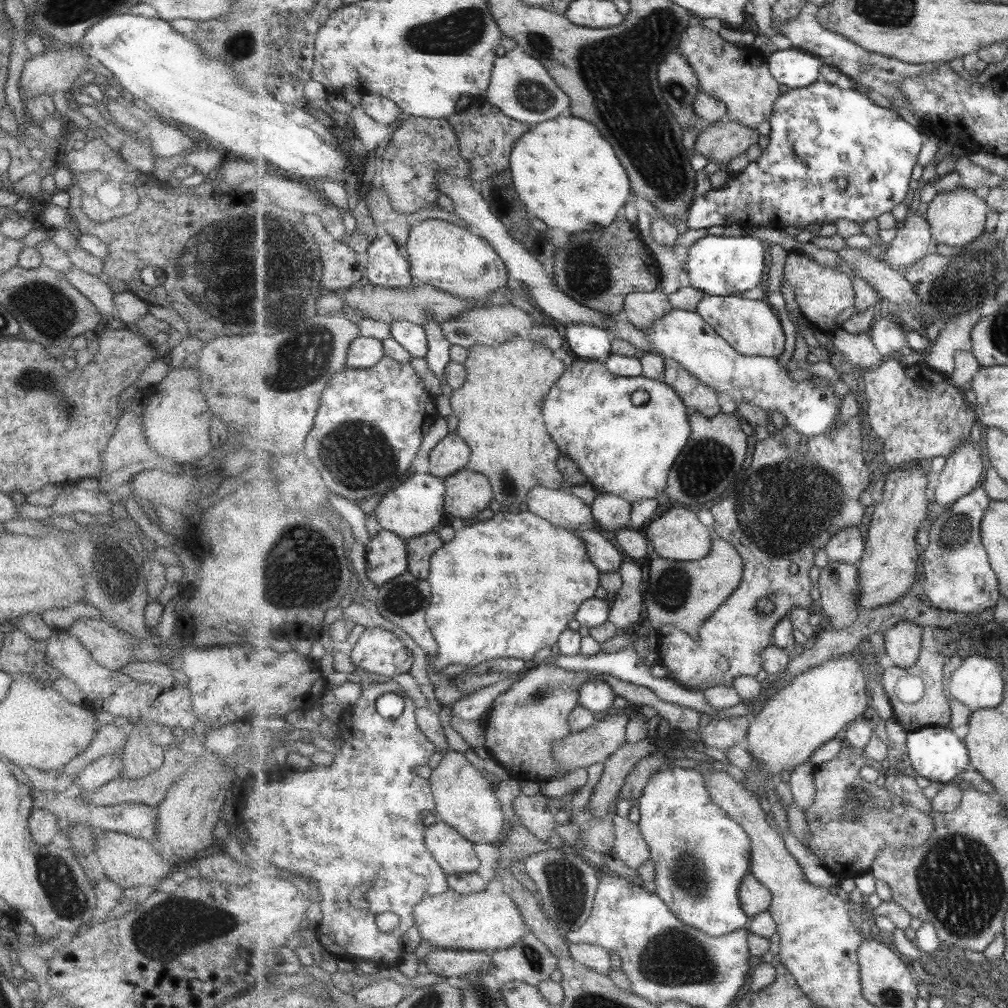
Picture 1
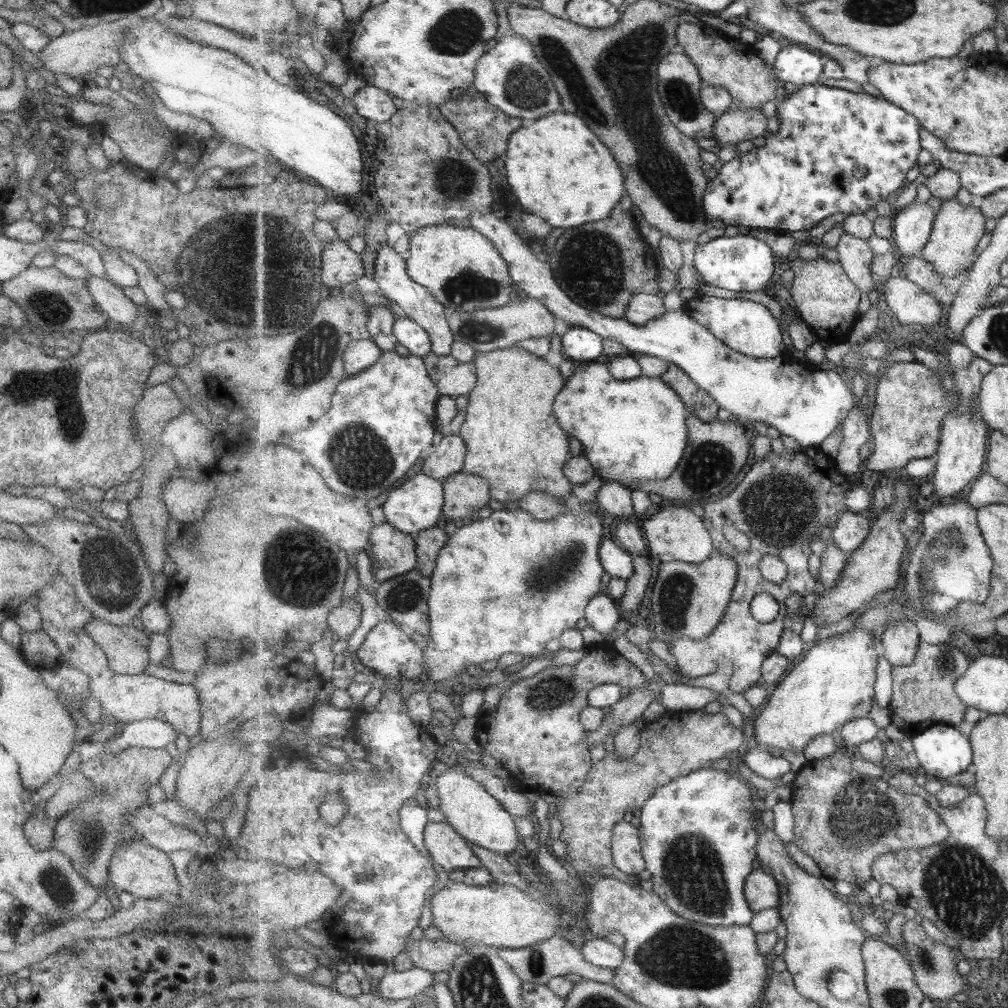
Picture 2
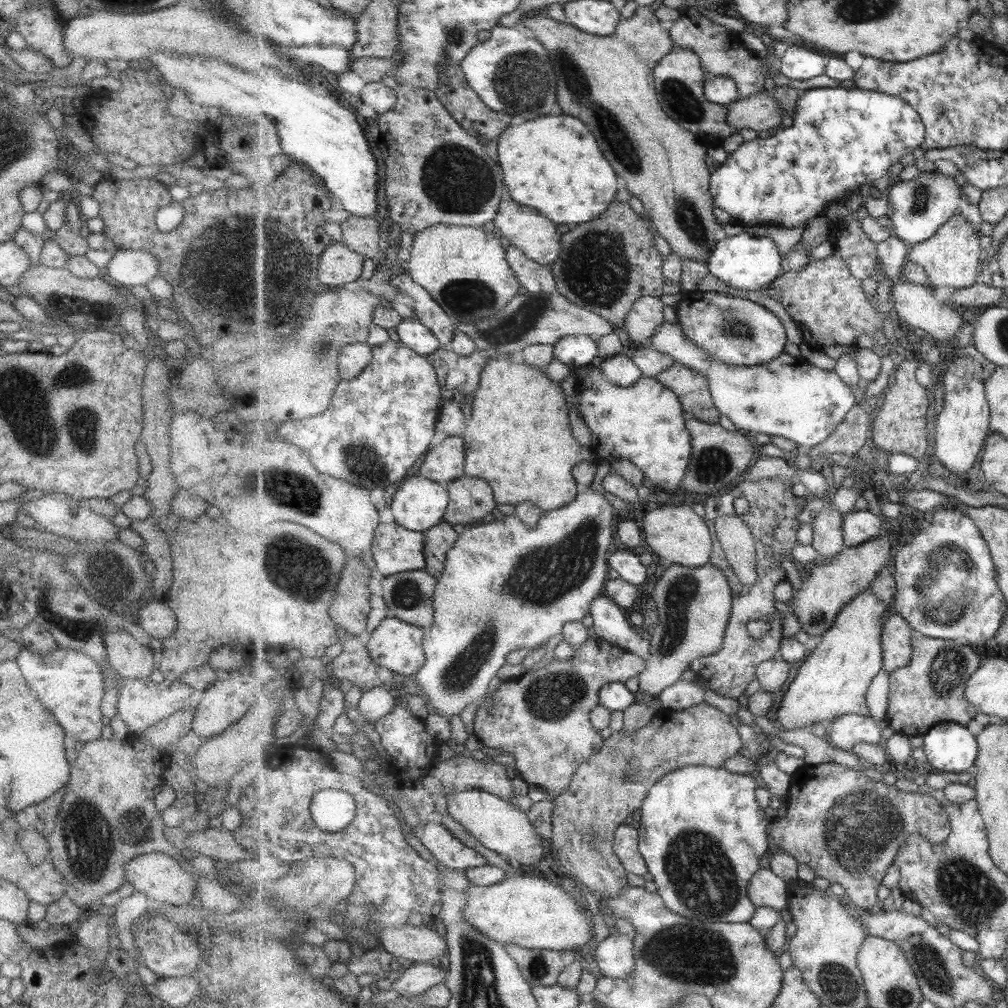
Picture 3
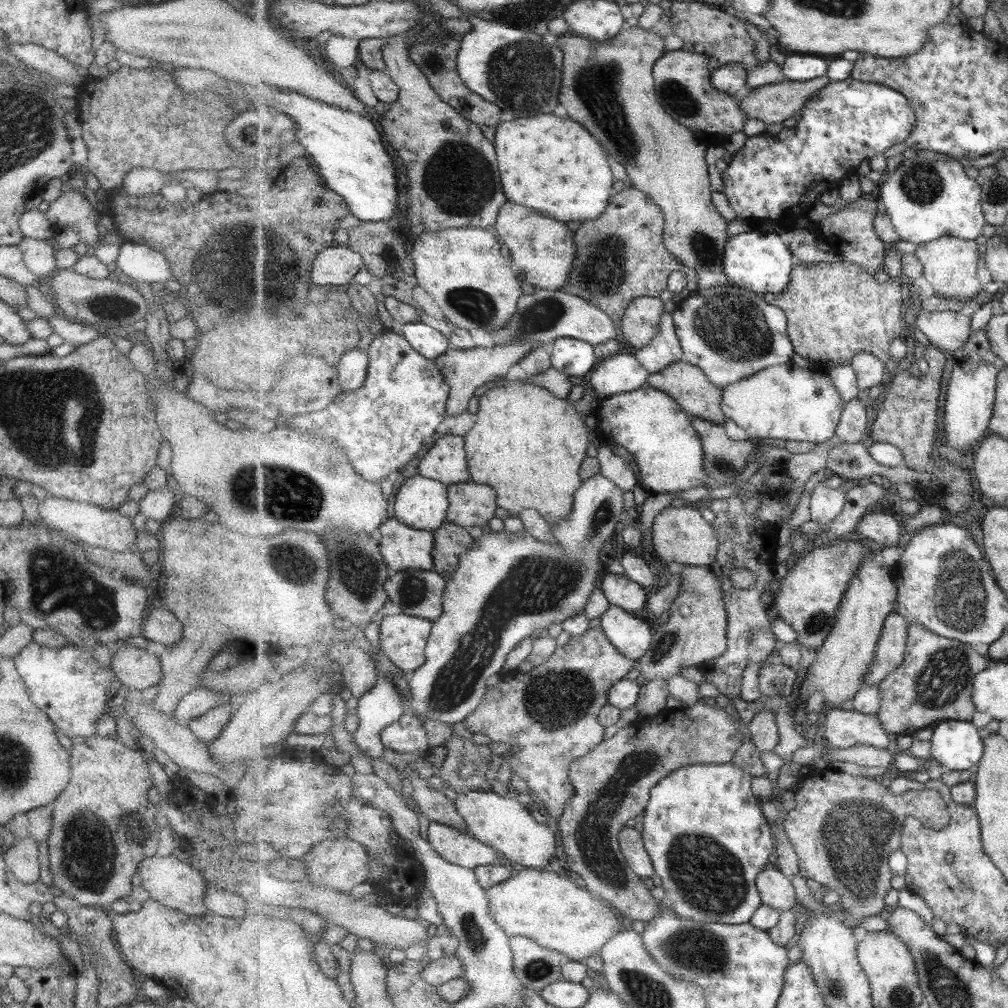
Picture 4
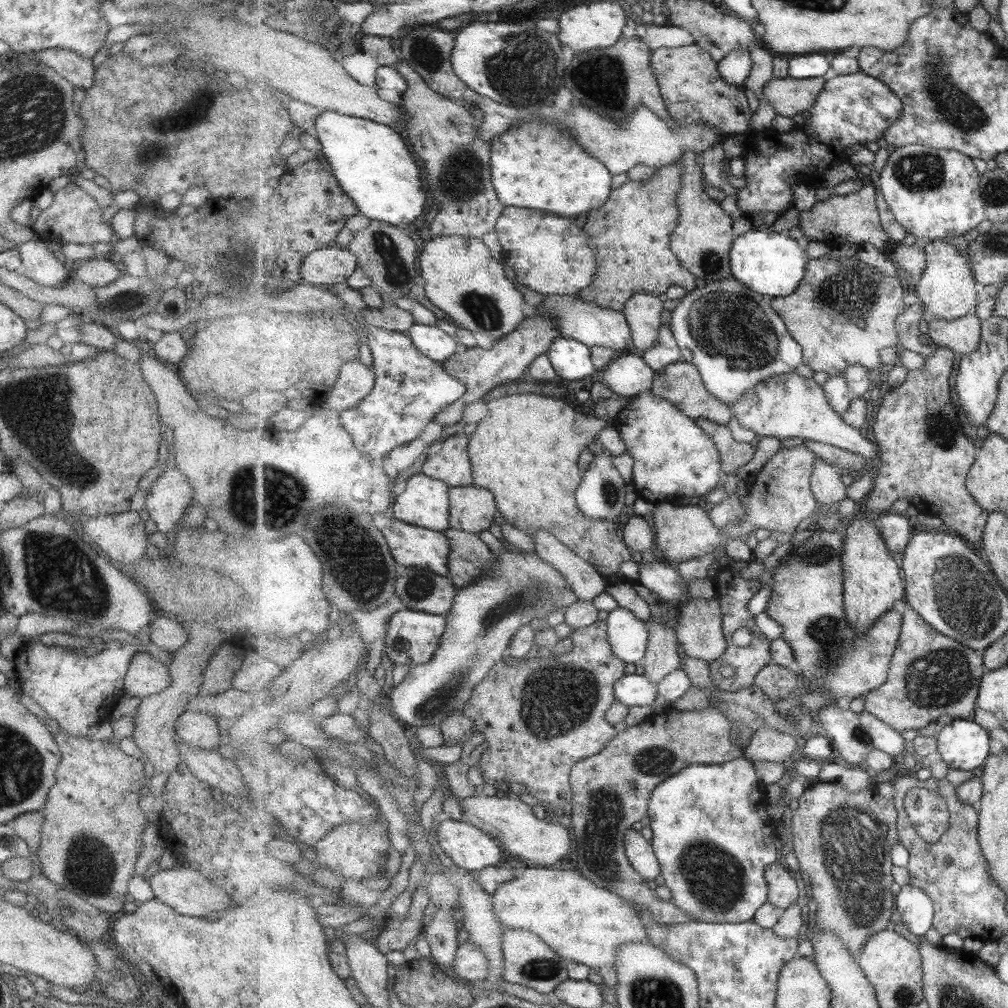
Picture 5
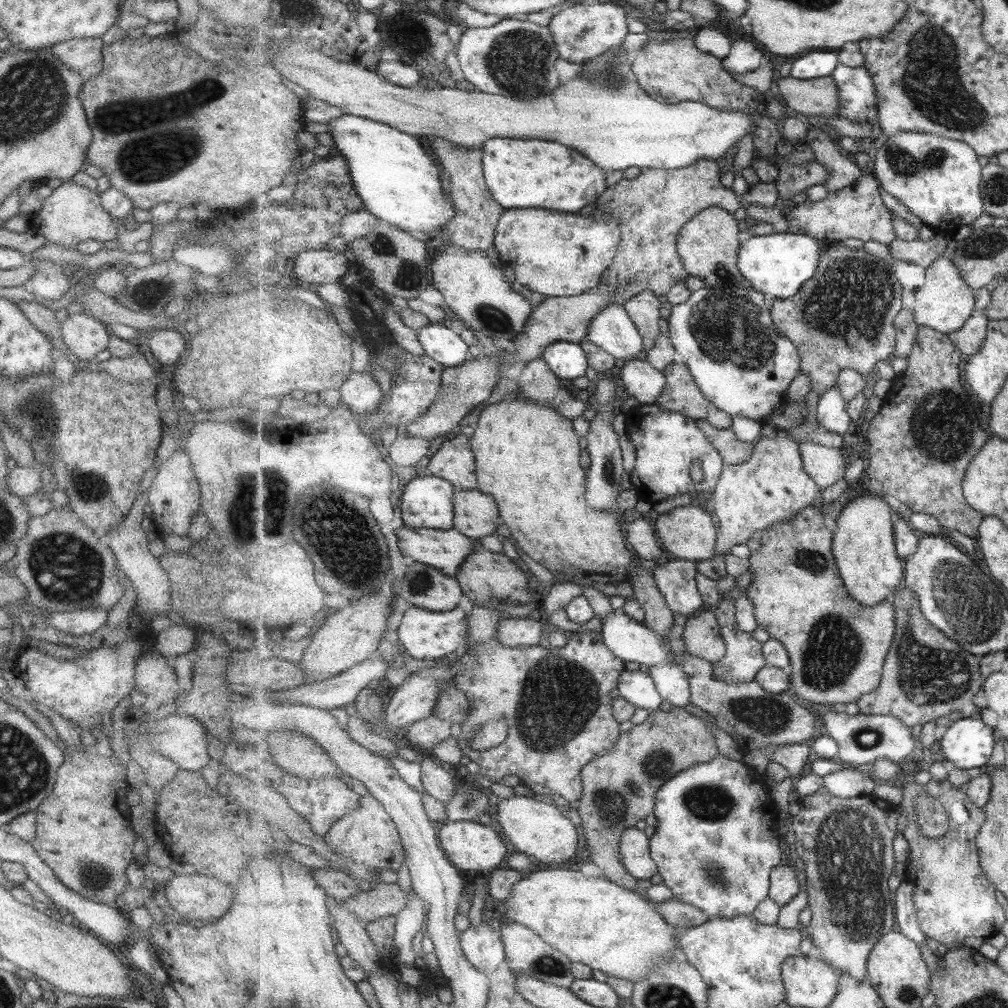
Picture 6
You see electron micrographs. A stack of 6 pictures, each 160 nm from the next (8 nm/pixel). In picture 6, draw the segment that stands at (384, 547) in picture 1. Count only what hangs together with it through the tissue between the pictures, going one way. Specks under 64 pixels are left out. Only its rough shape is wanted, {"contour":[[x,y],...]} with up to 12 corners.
{"contour":[[396,528],[407,562],[457,576],[479,539],[455,528]]}

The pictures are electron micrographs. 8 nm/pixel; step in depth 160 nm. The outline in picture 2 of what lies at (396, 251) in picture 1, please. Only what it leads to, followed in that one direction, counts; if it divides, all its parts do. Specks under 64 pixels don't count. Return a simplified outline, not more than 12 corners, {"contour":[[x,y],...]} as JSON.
{"contour":[[391,246],[378,250],[374,280],[450,355],[449,311],[408,273]]}

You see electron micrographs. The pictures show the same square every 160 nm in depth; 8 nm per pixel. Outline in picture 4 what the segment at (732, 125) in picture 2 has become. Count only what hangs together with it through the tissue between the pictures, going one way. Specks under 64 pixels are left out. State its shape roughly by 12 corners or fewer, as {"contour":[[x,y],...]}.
{"contour":[[832,78],[786,80],[753,89],[750,119],[781,124]]}

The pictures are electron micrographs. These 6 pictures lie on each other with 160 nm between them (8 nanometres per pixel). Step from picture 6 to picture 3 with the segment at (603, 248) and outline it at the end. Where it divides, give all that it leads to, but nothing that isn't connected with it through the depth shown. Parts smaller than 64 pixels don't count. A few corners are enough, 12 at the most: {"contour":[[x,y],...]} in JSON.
{"contour":[[505,200],[495,231],[549,267],[561,234],[549,218]]}

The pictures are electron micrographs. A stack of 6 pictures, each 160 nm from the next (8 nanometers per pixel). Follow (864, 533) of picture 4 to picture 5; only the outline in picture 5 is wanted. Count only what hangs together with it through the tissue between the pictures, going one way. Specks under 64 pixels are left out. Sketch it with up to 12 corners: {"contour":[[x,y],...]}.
{"contour":[[893,511],[877,519],[887,548],[903,553],[917,530]]}

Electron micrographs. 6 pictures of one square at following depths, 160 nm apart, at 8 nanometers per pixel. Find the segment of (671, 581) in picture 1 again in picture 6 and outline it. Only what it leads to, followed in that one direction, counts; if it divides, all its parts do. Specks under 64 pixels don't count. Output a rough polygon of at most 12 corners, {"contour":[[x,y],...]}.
{"contour":[[714,609],[689,618],[684,639],[688,654],[713,664],[727,654]]}

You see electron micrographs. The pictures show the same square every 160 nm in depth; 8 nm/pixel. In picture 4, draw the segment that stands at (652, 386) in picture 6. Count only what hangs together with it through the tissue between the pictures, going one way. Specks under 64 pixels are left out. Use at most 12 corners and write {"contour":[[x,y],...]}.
{"contour":[[631,354],[592,371],[599,399],[642,388],[650,372]]}

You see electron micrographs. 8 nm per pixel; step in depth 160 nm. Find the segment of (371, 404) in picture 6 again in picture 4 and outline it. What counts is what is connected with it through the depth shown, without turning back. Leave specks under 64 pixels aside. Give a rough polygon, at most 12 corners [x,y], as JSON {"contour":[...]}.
{"contour":[[351,350],[338,364],[345,392],[363,388],[370,357],[365,350]]}

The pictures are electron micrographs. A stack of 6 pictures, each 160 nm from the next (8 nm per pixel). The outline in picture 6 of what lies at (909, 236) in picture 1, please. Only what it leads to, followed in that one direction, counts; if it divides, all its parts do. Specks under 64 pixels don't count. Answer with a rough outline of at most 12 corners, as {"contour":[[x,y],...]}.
{"contour":[[900,132],[882,188],[941,234],[986,214],[969,144]]}

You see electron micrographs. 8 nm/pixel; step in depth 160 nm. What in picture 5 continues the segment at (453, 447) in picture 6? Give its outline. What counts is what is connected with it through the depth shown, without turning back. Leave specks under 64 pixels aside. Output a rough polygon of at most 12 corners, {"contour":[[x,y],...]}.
{"contour":[[448,437],[422,473],[451,487],[474,484],[470,437]]}

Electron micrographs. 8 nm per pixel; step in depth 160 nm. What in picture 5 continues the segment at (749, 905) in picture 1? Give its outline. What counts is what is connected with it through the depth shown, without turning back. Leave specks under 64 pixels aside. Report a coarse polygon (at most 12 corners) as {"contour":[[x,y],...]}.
{"contour":[[784,864],[766,870],[768,902],[789,908],[801,896]]}

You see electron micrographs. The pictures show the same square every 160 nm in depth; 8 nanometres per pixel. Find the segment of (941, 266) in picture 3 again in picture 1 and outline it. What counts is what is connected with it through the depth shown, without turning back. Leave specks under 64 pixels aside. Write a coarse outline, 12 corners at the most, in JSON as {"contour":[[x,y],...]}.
{"contour":[[973,189],[938,191],[925,218],[935,242],[959,247],[985,232],[991,206]]}

